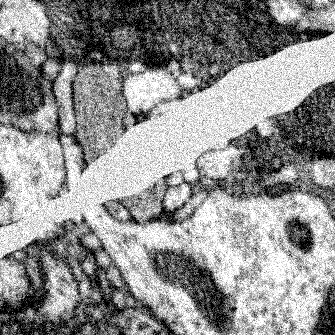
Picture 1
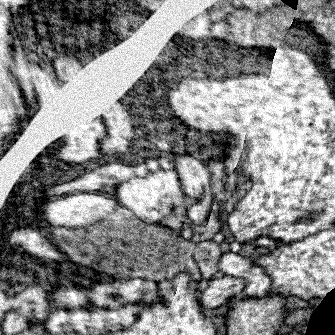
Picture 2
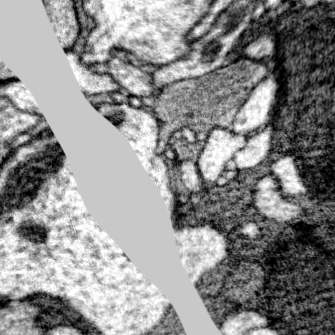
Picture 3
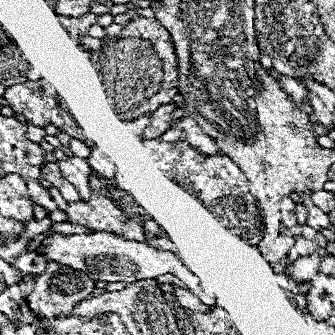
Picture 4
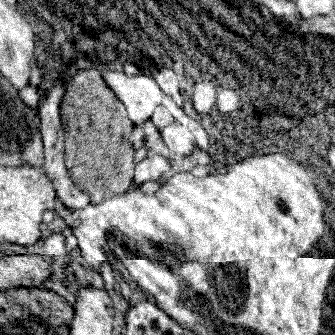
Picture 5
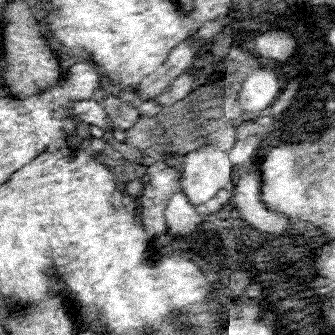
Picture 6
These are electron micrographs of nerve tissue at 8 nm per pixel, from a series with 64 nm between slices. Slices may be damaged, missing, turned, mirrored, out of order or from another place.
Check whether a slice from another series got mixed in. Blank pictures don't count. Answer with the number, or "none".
4

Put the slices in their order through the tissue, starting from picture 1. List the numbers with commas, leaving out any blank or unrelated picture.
1, 5, 3, 2, 6

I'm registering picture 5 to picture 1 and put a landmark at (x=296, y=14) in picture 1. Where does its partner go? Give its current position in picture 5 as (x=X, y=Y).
(x=291, y=20)

